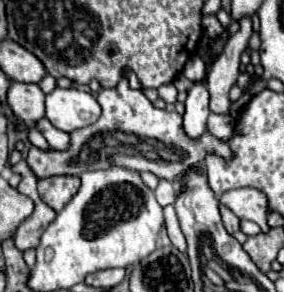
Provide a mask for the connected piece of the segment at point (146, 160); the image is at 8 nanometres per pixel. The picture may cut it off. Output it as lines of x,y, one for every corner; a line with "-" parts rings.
123,77
121,83
113,89
101,89
97,101
103,109
97,123
77,129
71,133
71,147
67,151
41,151
37,147
29,149
27,163
31,165
33,173
41,177
53,175
81,175
83,171
91,169
105,169
105,161
109,165
121,165
125,169
135,171
151,171
159,179
167,179
177,183
181,175
191,169
205,173
205,157
219,155
219,157
233,157
227,141
213,137
211,133
203,133
199,139
185,137
185,129
181,129
181,115
175,111
161,111
151,105
151,101
141,93
133,91

